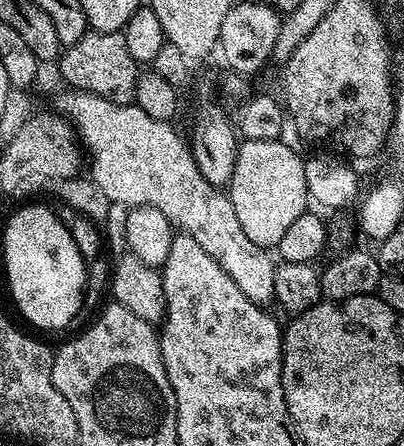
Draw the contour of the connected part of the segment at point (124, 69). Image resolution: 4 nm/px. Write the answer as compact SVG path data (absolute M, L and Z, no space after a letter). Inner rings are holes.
M88 31L77 39L77 43L66 46L60 52L57 62L59 73L63 76L64 86L81 93L92 93L113 103L129 105L134 102L140 66L129 55L125 35L117 33L97 33Z

